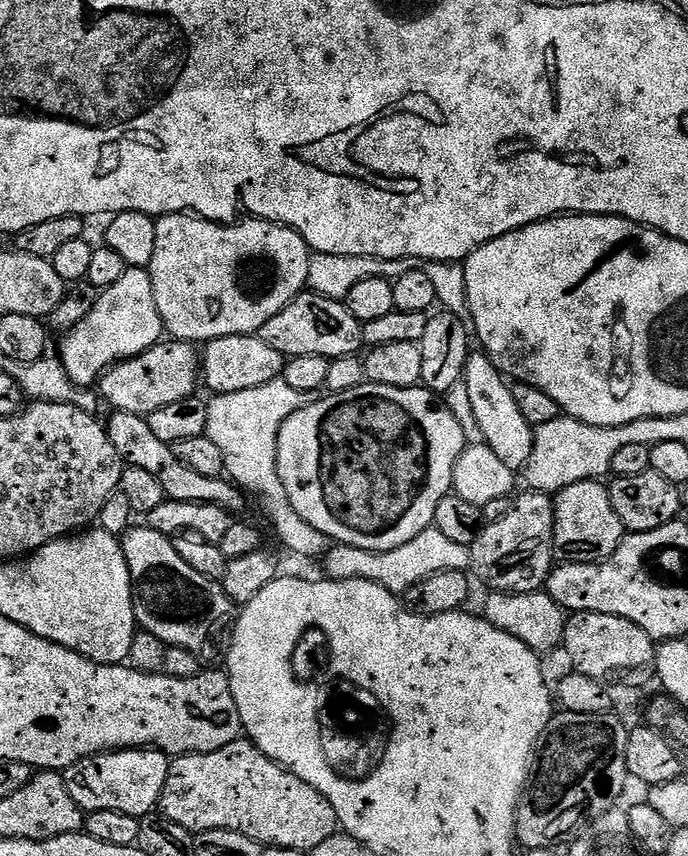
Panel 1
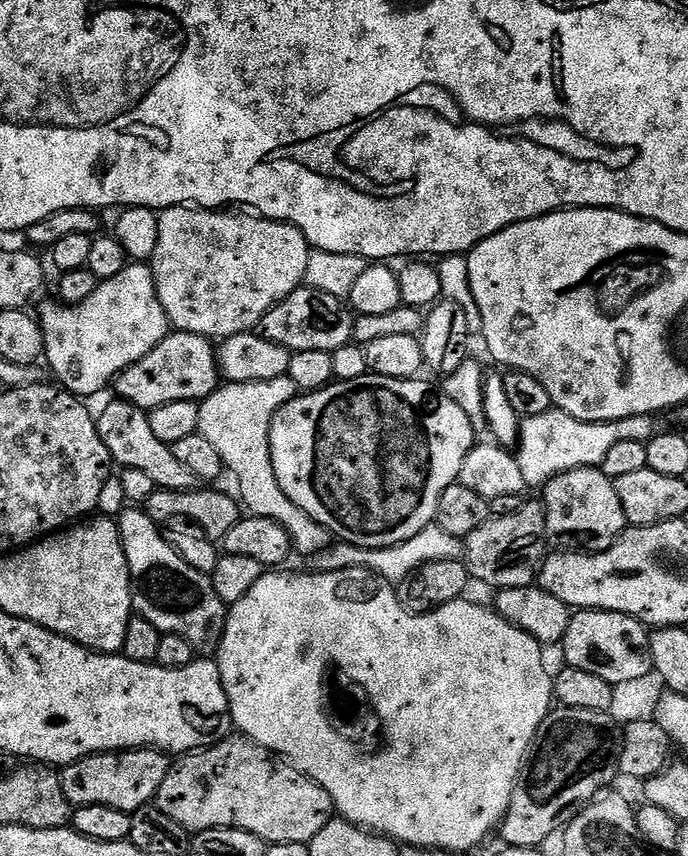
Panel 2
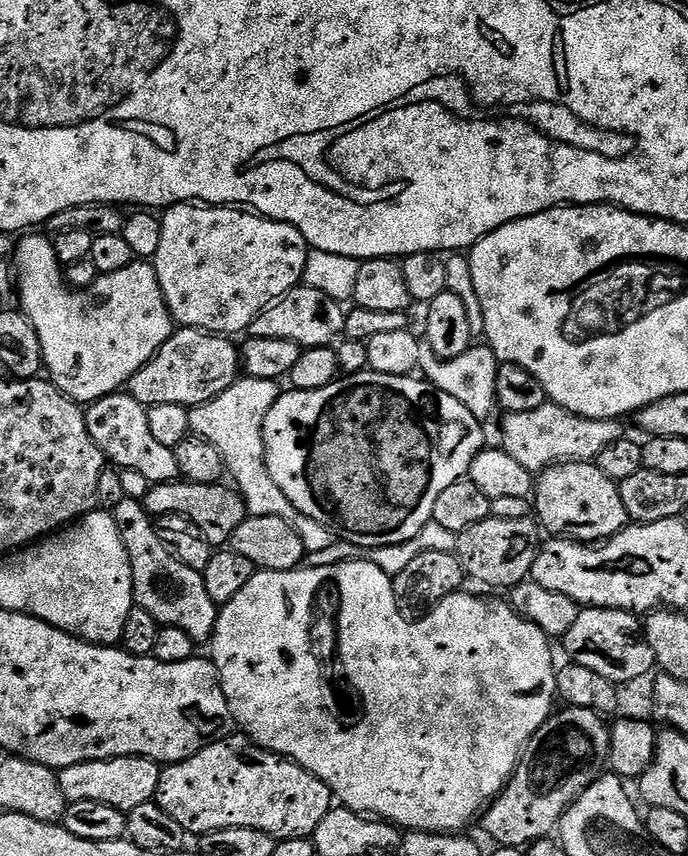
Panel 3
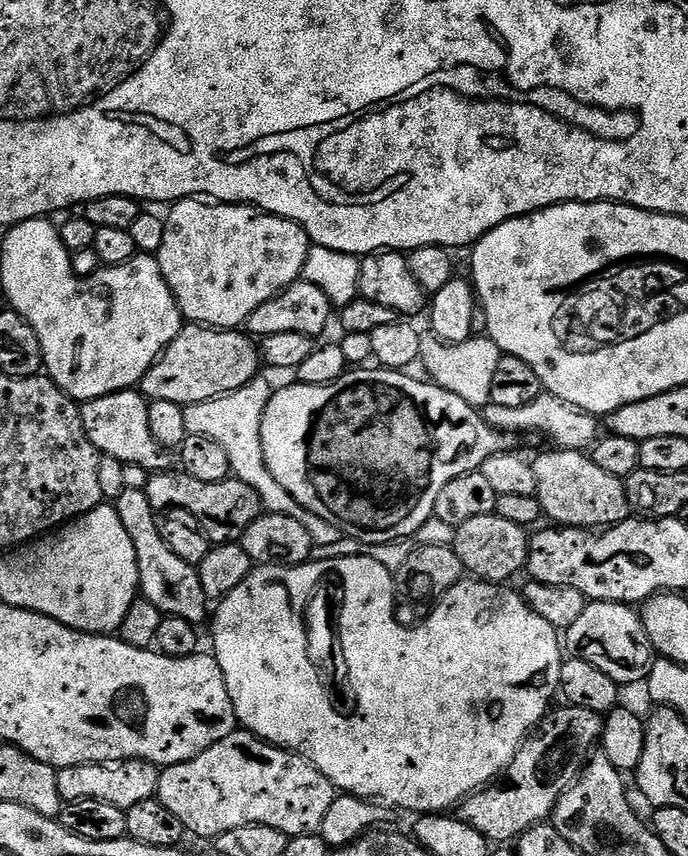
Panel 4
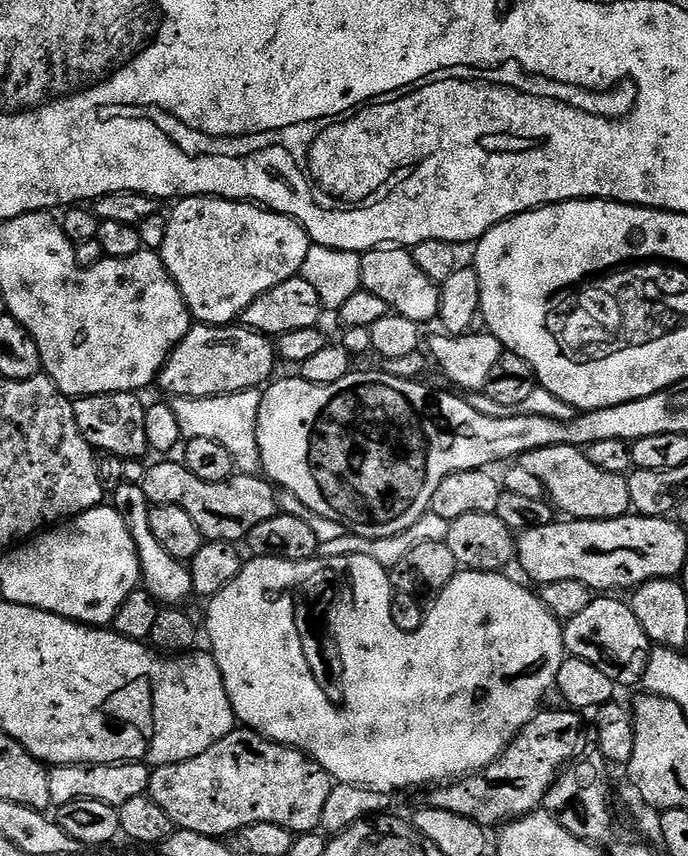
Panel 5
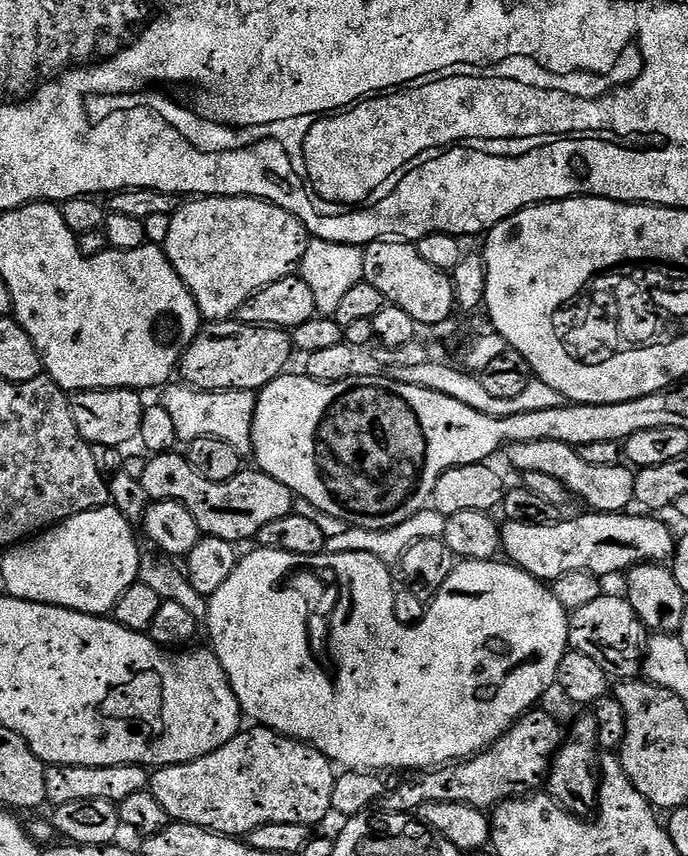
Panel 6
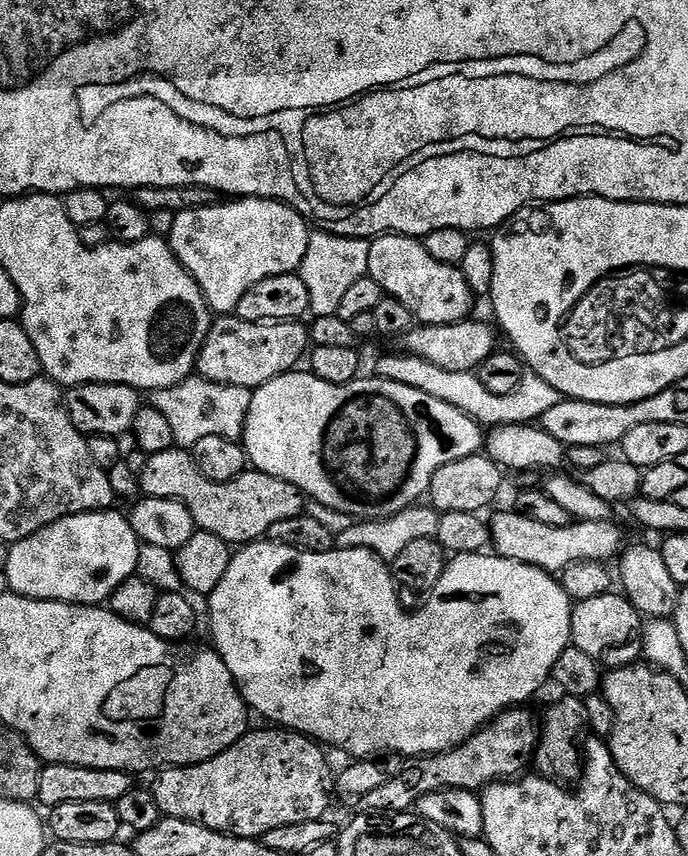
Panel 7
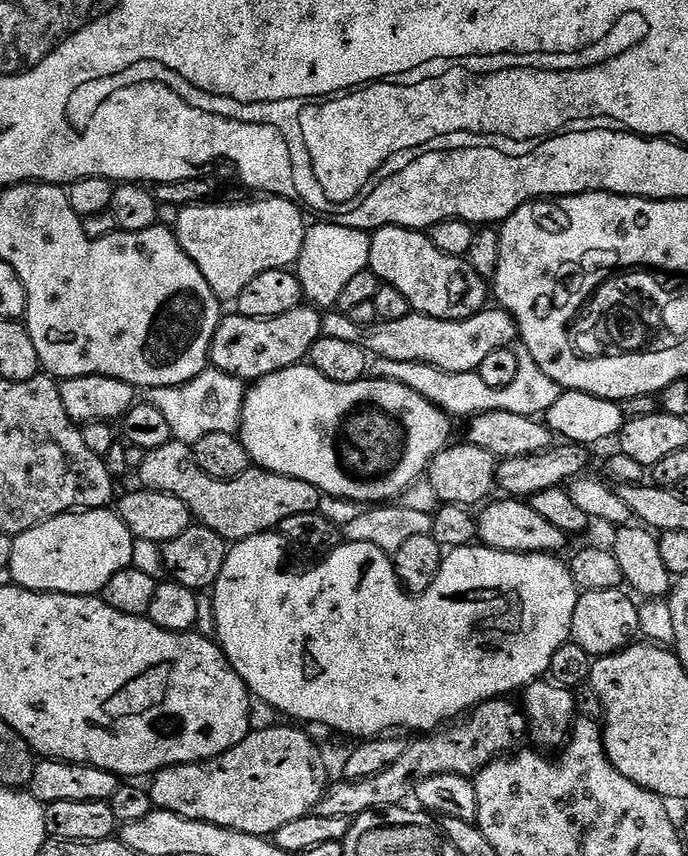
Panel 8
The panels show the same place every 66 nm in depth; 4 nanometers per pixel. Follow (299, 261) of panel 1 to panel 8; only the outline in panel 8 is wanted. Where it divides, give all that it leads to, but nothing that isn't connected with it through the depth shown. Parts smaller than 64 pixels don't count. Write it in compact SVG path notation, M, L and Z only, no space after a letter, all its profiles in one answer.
M282 196L256 199L260 200L254 201L253 204L192 204L189 208L182 208L178 214L178 222L174 226L178 242L190 258L190 262L194 262L198 270L202 270L202 278L210 282L210 290L214 290L221 302L236 301L245 286L254 282L258 274L266 274L266 270L291 269L302 254L306 223L304 224L305 213L301 205Z

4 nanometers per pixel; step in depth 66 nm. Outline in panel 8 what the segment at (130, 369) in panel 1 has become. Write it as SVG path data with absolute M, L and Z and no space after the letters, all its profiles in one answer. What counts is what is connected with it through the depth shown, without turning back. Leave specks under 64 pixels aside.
M301 306L290 310L290 314L282 314L278 318L270 318L269 320L246 318L235 314L225 315L221 319L218 330L214 334L214 342L208 351L211 367L220 372L225 372L227 376L233 376L245 382L255 382L274 374L278 370L307 361L309 350L322 335L320 331L321 319L321 313L312 306Z

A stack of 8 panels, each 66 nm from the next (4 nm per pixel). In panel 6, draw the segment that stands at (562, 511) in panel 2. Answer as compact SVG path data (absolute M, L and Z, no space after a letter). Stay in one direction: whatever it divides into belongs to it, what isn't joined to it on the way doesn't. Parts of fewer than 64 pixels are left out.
M518 442L509 444L506 448L508 460L517 468L520 474L533 472L534 474L550 474L550 478L558 478L562 486L573 497L576 496L585 505L585 509L593 512L623 512L634 504L634 478L636 472L627 463L621 462L614 466L590 466L582 462L579 451L573 445L562 442Z

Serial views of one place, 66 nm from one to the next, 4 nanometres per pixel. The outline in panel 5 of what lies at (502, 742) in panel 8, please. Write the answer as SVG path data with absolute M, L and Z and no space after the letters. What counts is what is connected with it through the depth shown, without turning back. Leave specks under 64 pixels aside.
M576 710L563 711L537 712L489 768L475 776L449 783L439 790L429 791L427 807L450 810L450 814L462 814L486 830L537 811L561 772L577 759L581 751L580 731L584 728L580 721L581 713Z

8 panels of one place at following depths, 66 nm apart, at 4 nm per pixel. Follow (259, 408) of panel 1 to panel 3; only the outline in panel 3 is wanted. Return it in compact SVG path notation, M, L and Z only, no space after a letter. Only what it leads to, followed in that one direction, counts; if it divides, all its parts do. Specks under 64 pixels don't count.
M245 375L237 380L234 386L230 386L230 390L218 394L218 398L191 409L190 426L195 435L206 438L210 442L214 442L214 446L218 446L218 451L222 453L224 459L227 475L230 480L232 476L233 481L231 480L231 483L235 485L241 498L244 499L249 516L273 516L274 518L285 519L301 536L302 544L304 544L307 553L327 550L329 546L334 546L338 542L337 533L330 531L326 526L322 526L322 522L314 522L314 518L302 514L298 510L298 506L294 506L294 502L290 502L290 498L286 498L286 494L282 494L282 490L278 490L278 482L274 482L274 478L270 478L270 470L266 466L264 423L266 422L266 414L270 414L270 406L274 406L274 402L279 398L281 391L281 385L277 381Z

